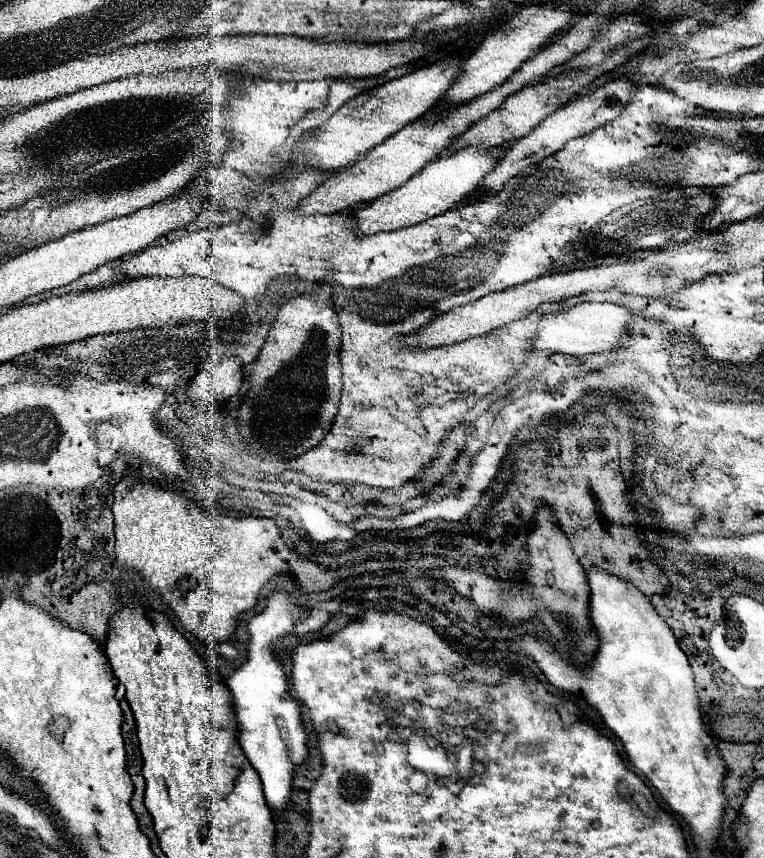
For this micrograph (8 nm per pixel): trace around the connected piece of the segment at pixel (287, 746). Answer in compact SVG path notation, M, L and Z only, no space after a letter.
M276 589L268 599L266 609L248 621L248 631L250 631L248 663L242 665L234 675L226 679L226 685L232 691L234 701L236 701L240 745L248 761L252 763L252 767L258 771L262 779L266 803L272 809L286 807L288 797L290 797L290 787L292 787L290 785L292 771L298 763L306 761L308 747L306 747L306 733L300 723L298 705L280 703L280 697L288 691L288 681L278 659L274 657L270 643L286 633L308 633L308 631L322 629L328 621L328 613L332 613L338 605L340 605L340 599L330 599L326 603L320 603L314 609L296 607L292 603L292 593L284 589Z

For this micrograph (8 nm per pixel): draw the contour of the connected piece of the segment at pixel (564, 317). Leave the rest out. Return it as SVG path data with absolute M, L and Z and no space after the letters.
M578 303L568 307L566 311L558 313L544 313L540 315L538 321L538 333L532 341L534 351L546 351L546 353L568 353L568 355L586 355L586 353L602 353L602 351L612 351L614 347L620 345L620 335L628 333L628 323L630 313L624 307L610 305L610 303Z

